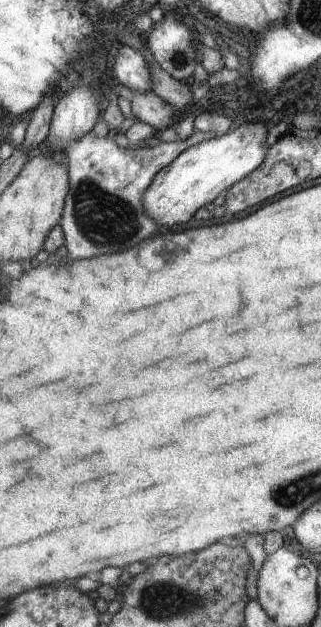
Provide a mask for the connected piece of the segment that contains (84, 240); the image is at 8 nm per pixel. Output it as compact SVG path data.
M196 131L179 142L157 141L144 148L120 151L110 137L96 137L89 132L65 144L62 153L70 160L71 186L65 199L65 214L62 215L60 227L65 235L68 259L90 259L104 253L122 253L130 247L136 247L146 237L154 237L159 227L146 215L145 191L152 185L156 175L180 153L213 137L212 132Z

